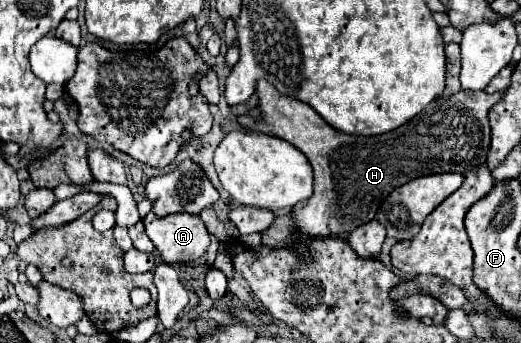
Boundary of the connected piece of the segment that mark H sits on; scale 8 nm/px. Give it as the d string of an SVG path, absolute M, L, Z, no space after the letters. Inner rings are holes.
M267 82L257 84L257 94L259 94L259 108L263 112L263 120L255 122L249 116L241 116L239 122L241 126L255 126L259 132L267 132L271 136L279 136L287 142L291 142L295 148L299 148L311 162L313 172L315 172L315 192L311 198L305 202L297 202L291 210L291 218L295 222L295 240L293 240L293 252L301 258L303 264L311 262L311 250L307 248L307 240L315 238L347 238L347 232L353 232L357 226L367 224L369 220L375 218L375 212L379 204L391 194L397 186L407 184L409 180L415 180L419 176L427 174L441 174L441 172L467 172L477 168L479 164L485 162L487 150L489 150L489 120L487 112L501 100L505 92L495 92L495 94L485 94L485 92L473 92L473 90L461 90L453 98L437 98L433 100L421 114L417 114L413 120L407 124L399 126L397 130L391 130L387 134L379 136L355 136L355 134L345 134L329 126L325 120L319 118L319 114L305 102L299 102L295 98L277 94L273 86Z

